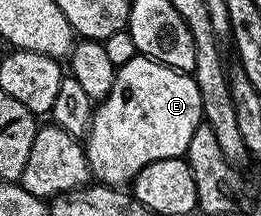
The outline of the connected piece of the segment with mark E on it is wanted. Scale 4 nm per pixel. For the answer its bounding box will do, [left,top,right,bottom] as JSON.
[83,56,202,187]

